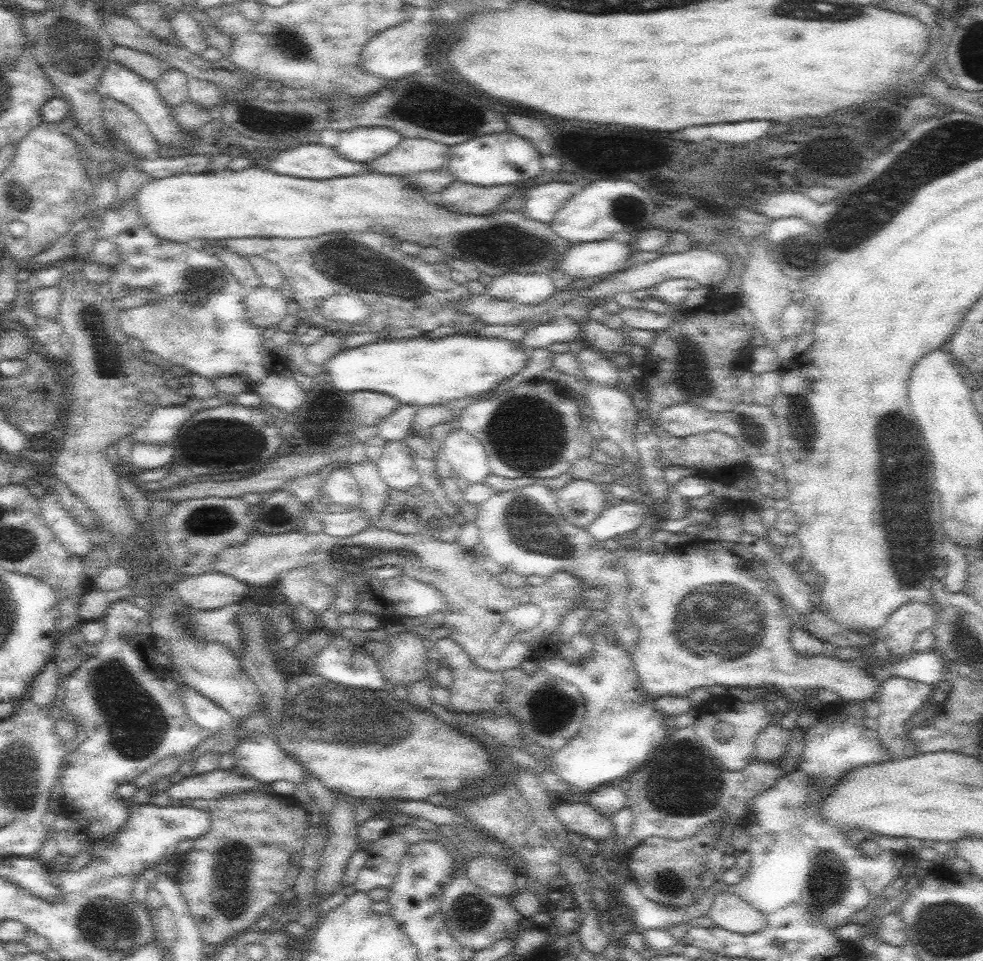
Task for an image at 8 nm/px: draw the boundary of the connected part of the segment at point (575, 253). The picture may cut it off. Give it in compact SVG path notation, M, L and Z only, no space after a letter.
M610 238L574 244L560 257L557 271L580 277L581 283L588 283L594 278L615 275L635 252L633 242L619 242Z

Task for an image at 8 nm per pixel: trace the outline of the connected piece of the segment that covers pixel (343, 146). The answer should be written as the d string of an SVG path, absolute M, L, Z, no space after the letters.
M376 126L376 128L356 128L356 130L348 129L340 132L340 139L332 147L336 148L336 152L340 152L348 160L354 162L370 162L380 156L384 156L392 148L396 148L398 143L402 141L402 138L403 136L400 136L396 130L382 128L382 126Z

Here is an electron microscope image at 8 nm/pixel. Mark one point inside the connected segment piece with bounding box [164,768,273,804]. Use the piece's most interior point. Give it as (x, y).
(211, 786)

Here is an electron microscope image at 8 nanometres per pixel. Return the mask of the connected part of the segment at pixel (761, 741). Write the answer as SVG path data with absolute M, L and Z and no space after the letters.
M780 721L766 726L756 739L756 756L762 762L778 761L788 750L791 730L783 728Z

